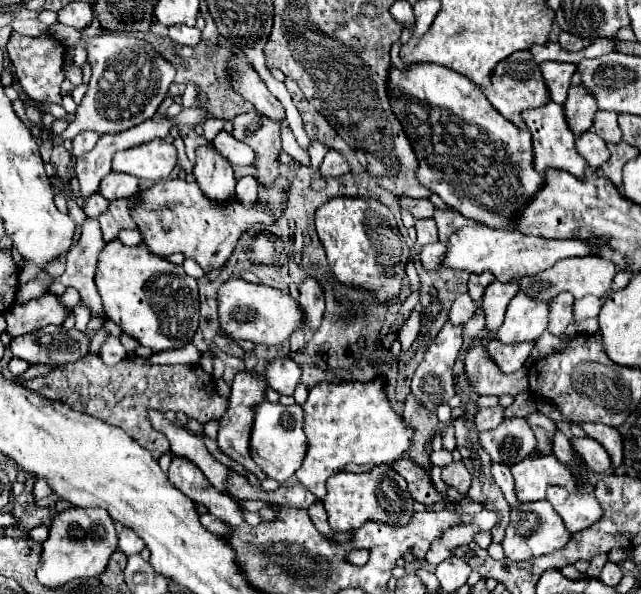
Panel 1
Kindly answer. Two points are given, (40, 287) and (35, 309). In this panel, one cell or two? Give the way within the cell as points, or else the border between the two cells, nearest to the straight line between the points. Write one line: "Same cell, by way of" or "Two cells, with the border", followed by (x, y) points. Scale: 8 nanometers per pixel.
Two cells, with the border (17, 303), (28, 303), (30, 300), (35, 300), (36, 298), (39, 298), (40, 296), (43, 296), (45, 293), (47, 293)

